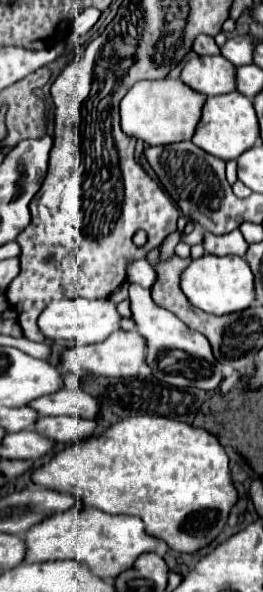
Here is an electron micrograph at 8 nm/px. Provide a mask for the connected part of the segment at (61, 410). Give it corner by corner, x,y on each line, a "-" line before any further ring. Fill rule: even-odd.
61,389
59,393
29,403
29,407
37,409
39,415
75,415
83,419
97,419
101,411
99,401
79,389

